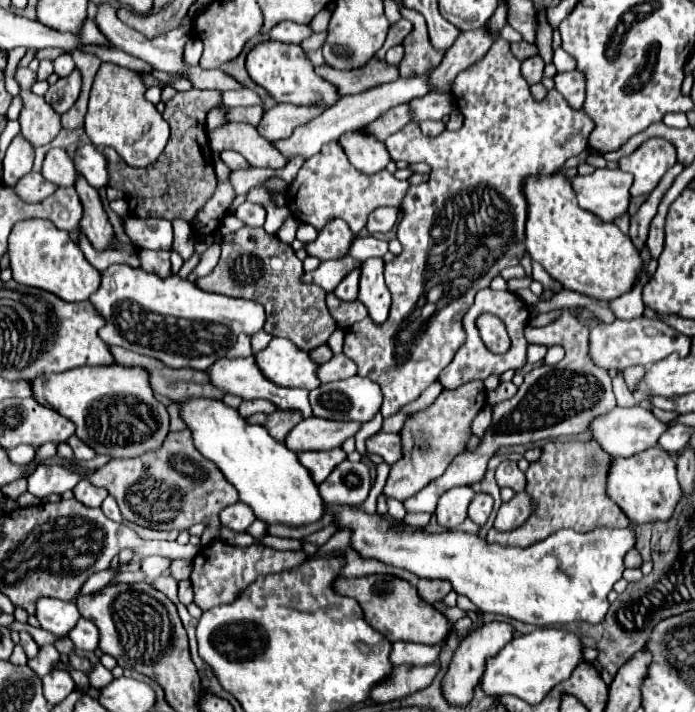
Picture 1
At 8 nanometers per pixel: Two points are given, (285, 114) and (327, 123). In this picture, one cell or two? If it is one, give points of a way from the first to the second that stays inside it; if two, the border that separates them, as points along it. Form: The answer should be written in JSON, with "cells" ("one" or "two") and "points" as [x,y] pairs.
{"cells":"two","points":[[272,142],[290,137],[299,125],[307,124],[314,120],[315,117],[320,116],[324,111],[324,107]]}

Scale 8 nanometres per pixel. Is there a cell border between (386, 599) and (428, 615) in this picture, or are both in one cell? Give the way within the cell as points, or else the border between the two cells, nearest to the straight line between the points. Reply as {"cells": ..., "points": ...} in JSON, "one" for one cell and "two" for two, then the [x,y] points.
{"cells":"one","points":[[405,612]]}

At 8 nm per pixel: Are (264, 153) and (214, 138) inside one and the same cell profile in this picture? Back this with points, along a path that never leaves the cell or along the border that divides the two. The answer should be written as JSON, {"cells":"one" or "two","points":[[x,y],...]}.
{"cells":"one","points":[[239,136]]}

